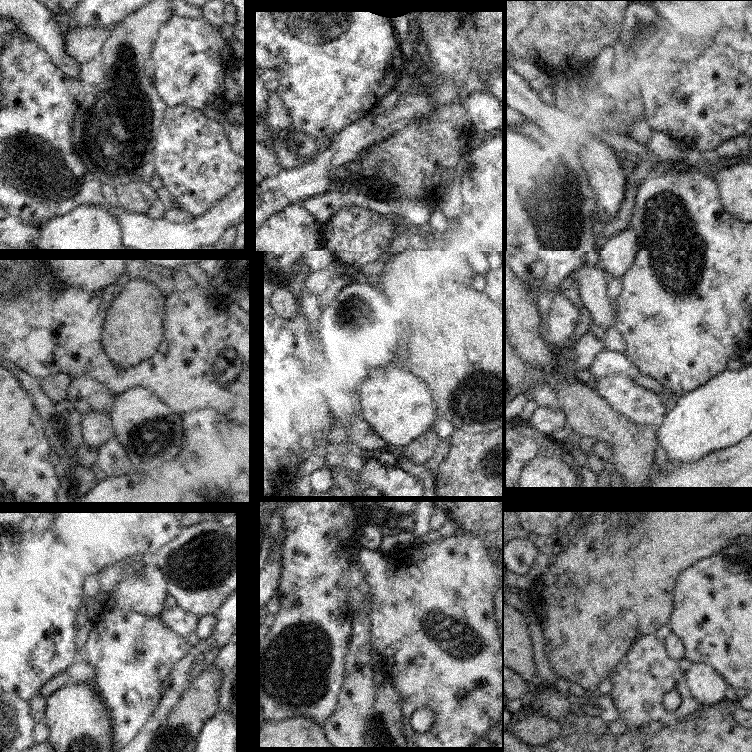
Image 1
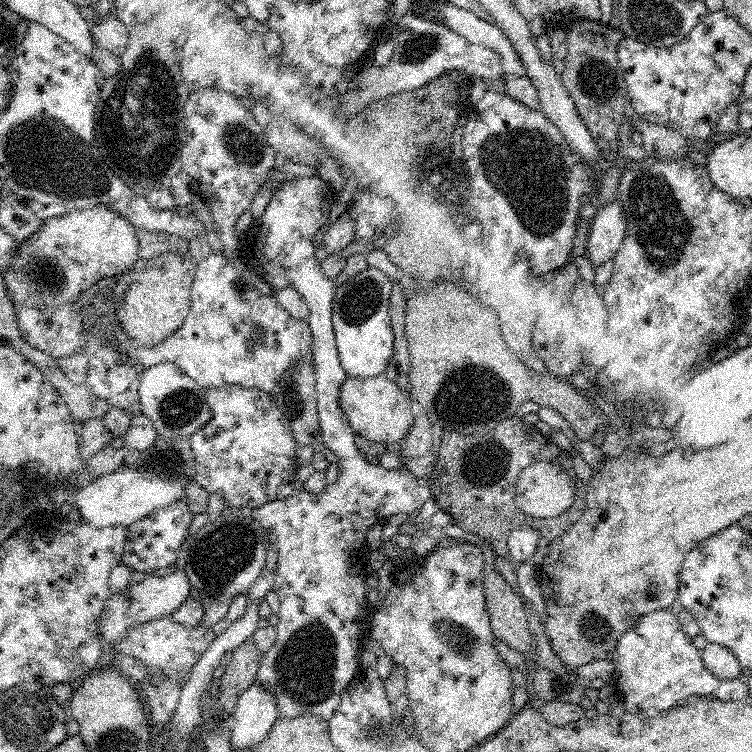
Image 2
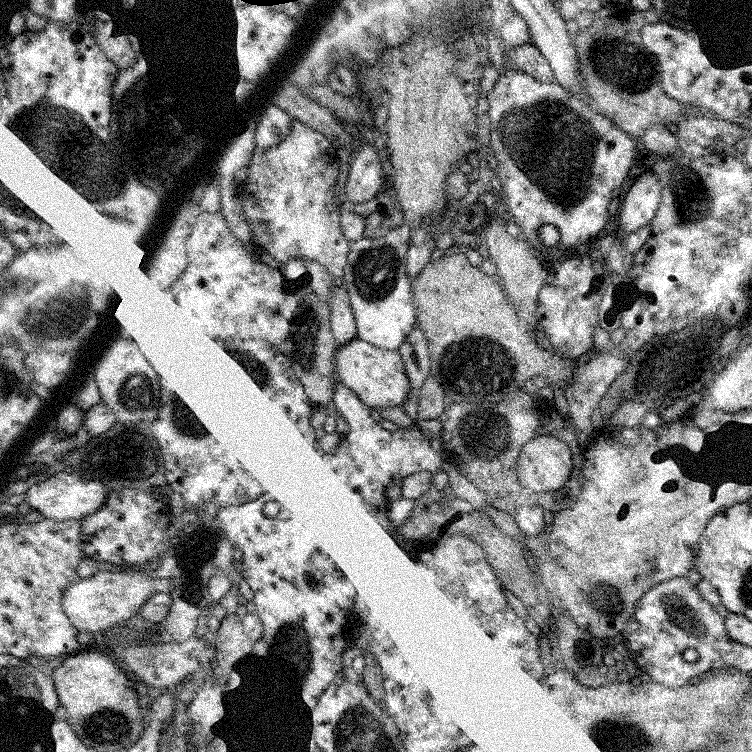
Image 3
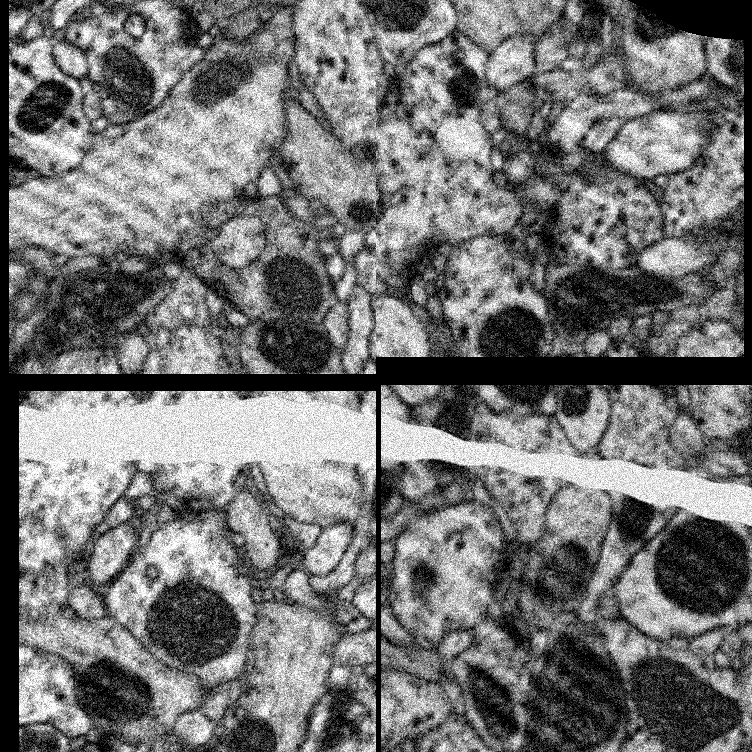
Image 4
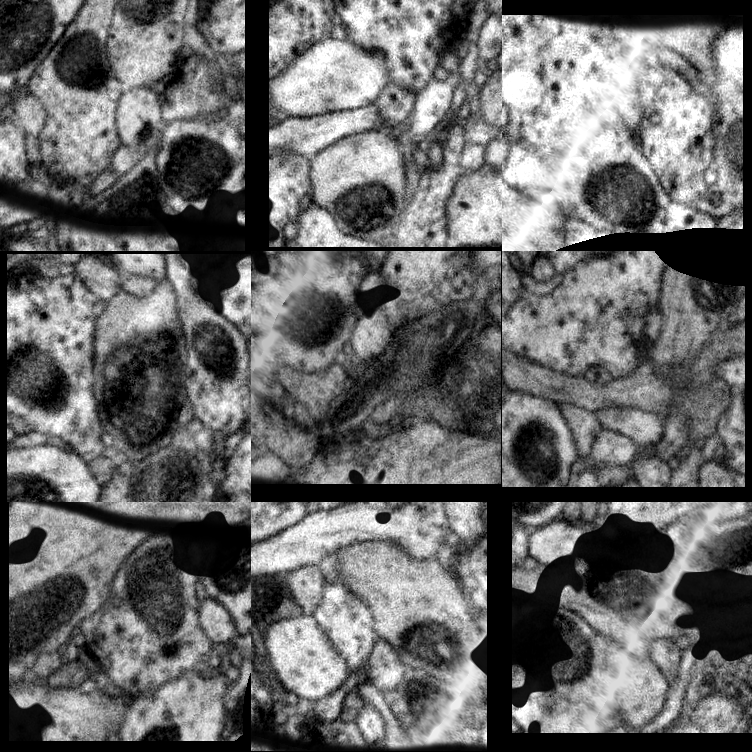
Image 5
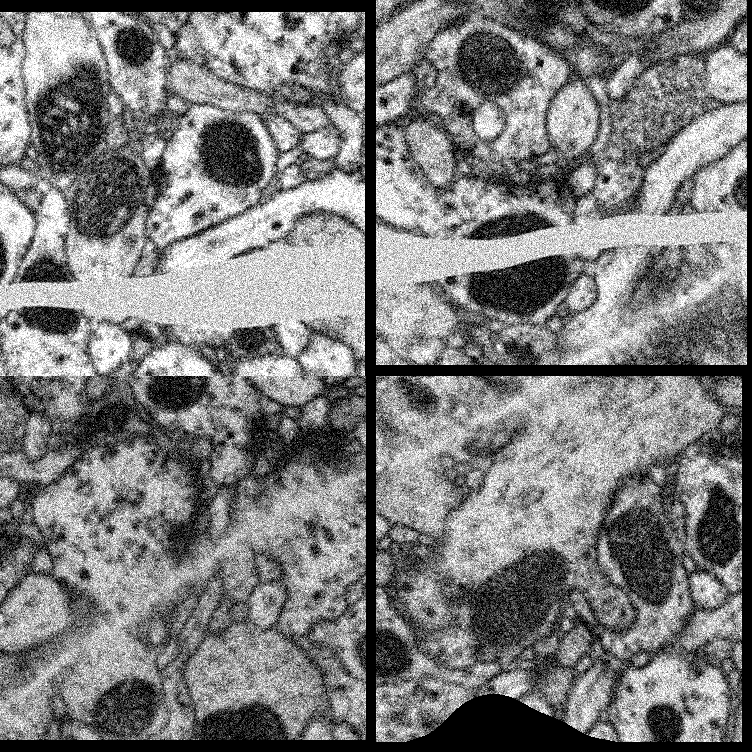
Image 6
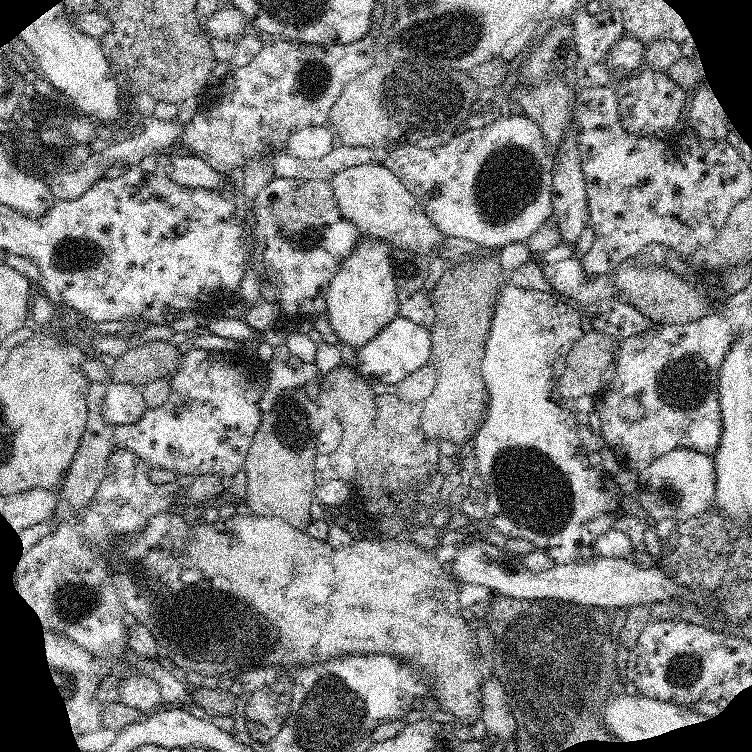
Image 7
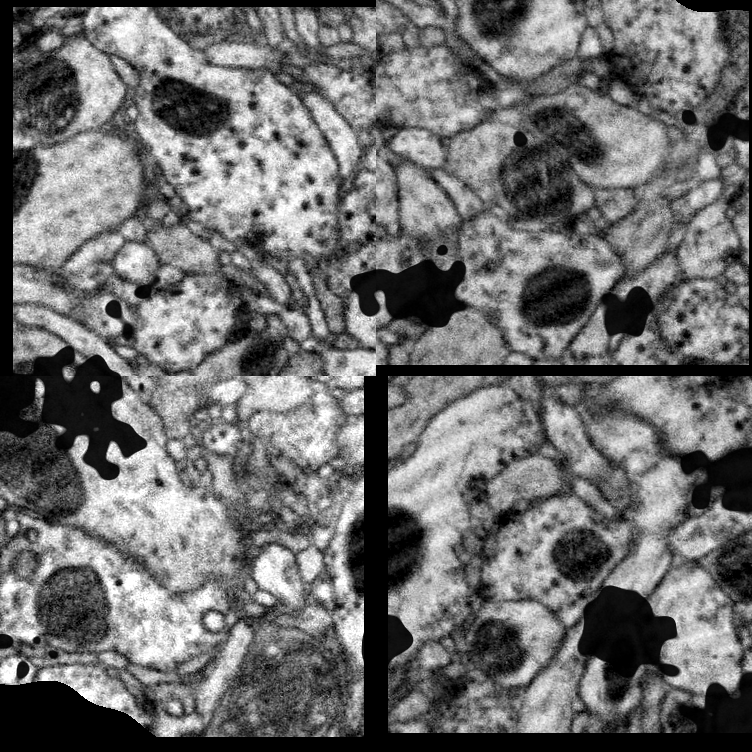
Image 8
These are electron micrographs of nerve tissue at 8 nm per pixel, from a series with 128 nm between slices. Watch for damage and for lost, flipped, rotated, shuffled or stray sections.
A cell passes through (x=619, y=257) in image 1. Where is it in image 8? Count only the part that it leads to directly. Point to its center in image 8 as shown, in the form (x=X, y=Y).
(x=511, y=642)

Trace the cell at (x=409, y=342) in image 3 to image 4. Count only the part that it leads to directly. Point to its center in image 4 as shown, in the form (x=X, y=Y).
(x=354, y=353)

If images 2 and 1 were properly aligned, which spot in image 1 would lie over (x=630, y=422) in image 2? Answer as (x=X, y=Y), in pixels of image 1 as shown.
(x=630, y=416)

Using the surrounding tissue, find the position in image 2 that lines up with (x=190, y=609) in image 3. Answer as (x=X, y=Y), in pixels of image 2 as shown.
(x=214, y=618)

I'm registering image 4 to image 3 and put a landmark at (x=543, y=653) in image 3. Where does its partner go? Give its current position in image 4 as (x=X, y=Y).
(x=286, y=31)

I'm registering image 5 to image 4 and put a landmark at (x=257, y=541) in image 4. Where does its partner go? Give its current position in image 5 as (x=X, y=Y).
(x=459, y=516)

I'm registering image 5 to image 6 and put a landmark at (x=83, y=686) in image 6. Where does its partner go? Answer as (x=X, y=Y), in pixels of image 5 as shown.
(x=339, y=178)

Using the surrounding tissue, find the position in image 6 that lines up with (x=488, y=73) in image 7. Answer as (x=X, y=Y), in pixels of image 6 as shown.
(x=120, y=120)

